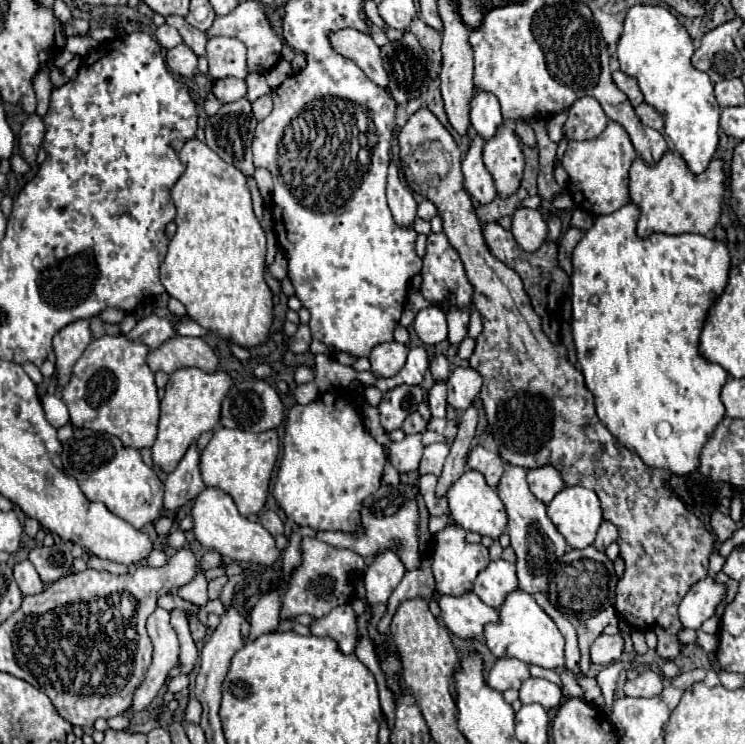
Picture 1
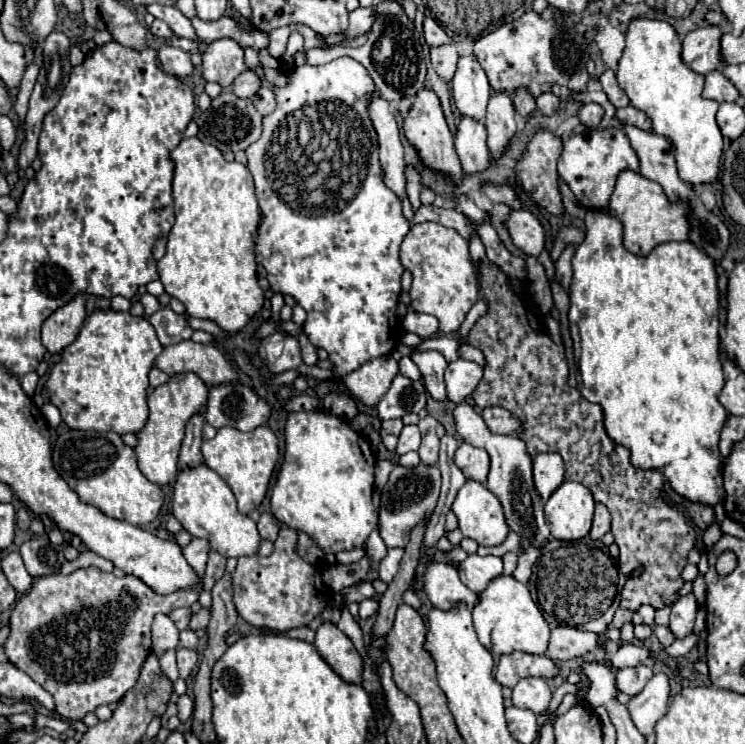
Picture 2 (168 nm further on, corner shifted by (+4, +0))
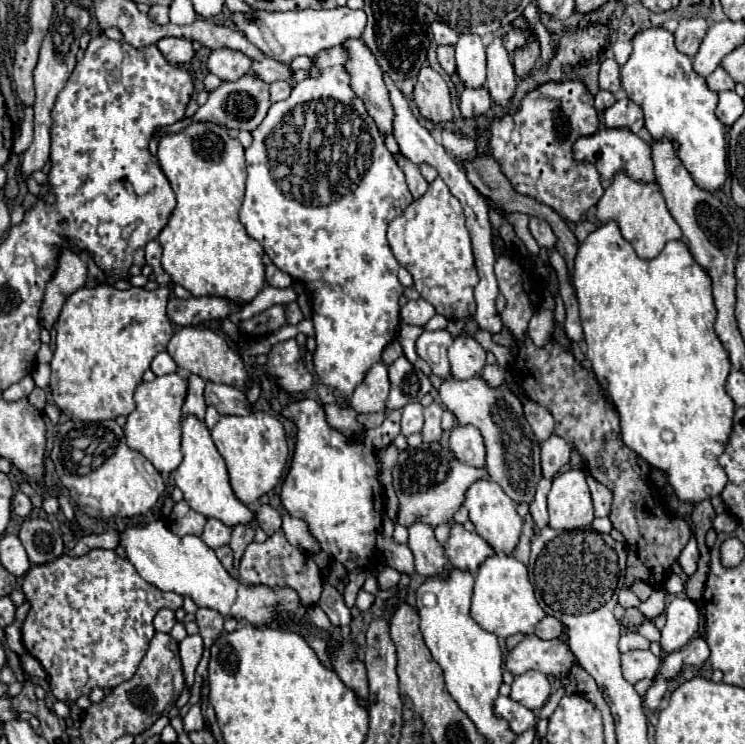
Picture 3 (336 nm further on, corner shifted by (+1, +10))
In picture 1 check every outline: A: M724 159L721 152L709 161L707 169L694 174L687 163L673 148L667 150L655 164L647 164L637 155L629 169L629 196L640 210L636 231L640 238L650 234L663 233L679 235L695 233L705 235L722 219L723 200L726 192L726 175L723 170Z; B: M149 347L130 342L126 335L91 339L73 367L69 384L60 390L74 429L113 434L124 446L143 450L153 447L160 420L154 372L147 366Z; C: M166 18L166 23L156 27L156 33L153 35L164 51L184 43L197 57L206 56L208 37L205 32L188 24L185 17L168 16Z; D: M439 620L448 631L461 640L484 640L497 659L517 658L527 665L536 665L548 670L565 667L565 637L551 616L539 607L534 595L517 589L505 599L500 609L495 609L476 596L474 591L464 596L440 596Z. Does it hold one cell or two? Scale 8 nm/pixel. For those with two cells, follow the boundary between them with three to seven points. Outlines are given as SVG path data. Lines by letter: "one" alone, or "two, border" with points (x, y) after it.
A: one
B: one
C: two, border (165, 23), (173, 26), (178, 31), (183, 42)
D: two, border (498, 609), (499, 621), (489, 623), (484, 628), (484, 639)

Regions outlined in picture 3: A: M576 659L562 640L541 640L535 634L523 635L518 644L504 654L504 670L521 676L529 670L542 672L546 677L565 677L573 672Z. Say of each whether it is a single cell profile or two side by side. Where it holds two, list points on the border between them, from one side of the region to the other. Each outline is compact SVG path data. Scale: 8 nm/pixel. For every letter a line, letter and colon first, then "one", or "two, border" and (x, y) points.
A: one

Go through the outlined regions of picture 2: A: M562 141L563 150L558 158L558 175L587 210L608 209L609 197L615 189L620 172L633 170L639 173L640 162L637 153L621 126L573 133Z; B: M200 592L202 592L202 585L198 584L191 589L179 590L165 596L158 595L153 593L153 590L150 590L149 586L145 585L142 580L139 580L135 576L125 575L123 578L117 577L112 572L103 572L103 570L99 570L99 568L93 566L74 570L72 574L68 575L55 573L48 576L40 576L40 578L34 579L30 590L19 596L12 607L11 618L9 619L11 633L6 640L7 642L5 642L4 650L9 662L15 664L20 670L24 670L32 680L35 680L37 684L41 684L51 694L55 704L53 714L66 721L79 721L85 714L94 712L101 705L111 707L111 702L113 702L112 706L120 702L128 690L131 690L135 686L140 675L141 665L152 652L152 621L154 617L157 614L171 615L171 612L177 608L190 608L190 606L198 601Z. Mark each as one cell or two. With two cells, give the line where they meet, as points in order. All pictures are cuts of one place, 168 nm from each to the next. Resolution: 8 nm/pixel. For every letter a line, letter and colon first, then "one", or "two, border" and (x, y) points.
A: one
B: one

